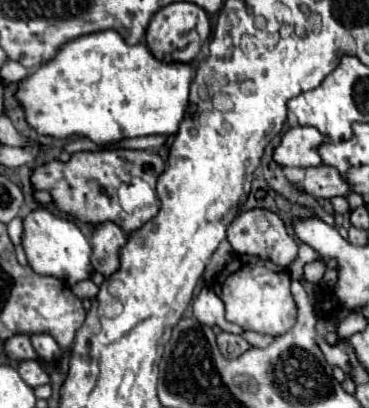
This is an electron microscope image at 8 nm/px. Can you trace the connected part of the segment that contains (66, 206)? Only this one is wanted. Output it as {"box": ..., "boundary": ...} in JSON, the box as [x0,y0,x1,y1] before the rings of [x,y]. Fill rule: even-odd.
{"box":[30,148,166,234],"boundary":[[[116,148],[116,150],[102,150],[102,152],[76,152],[70,156],[68,162],[50,160],[38,166],[30,176],[30,182],[36,190],[48,190],[54,200],[54,206],[62,214],[74,216],[80,222],[86,222],[90,226],[114,222],[126,234],[130,234],[138,230],[150,216],[134,216],[122,210],[122,206],[118,204],[118,194],[116,194],[120,184],[138,176],[154,188],[164,168],[166,168],[166,162],[156,152],[148,152],[148,150]]]}

